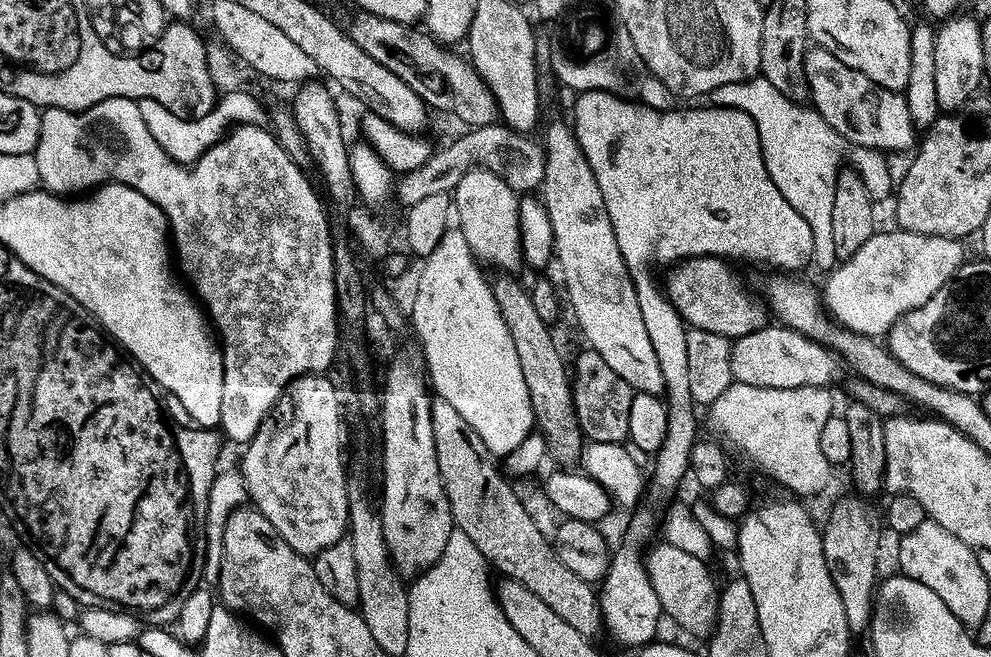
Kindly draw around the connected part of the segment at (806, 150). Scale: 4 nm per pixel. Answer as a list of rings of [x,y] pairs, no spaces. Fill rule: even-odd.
[[[763,78],[718,86],[708,93],[706,100],[713,108],[742,110],[754,118],[762,146],[762,158],[774,186],[778,186],[778,190],[782,190],[782,198],[786,198],[786,202],[790,202],[790,206],[794,206],[794,210],[806,218],[810,234],[814,234],[812,264],[823,270],[835,268],[838,253],[834,250],[834,190],[836,174],[842,167],[840,159],[844,151],[850,148],[848,141],[841,138],[838,130],[826,123],[815,108],[786,98],[782,90],[770,86],[770,82]]]

